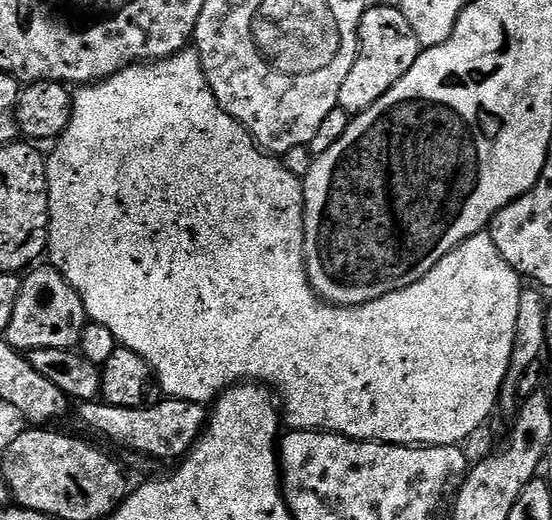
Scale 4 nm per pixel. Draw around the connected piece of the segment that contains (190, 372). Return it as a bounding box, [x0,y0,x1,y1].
[46,48,522,445]

